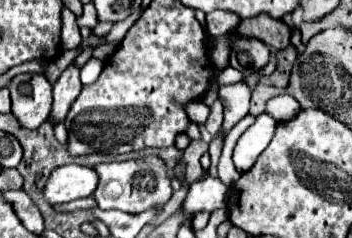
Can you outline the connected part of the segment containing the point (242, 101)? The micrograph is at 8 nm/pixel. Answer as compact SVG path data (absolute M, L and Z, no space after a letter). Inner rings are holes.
M245 82L229 84L219 88L219 100L225 106L225 120L221 126L221 136L225 138L229 130L249 114L249 100L251 100L251 90Z

